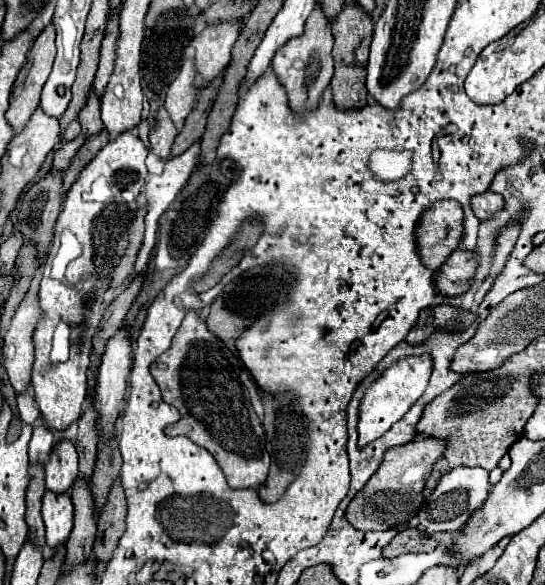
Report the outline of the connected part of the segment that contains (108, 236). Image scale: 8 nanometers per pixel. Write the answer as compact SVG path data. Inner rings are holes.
M124 132L116 136L112 142L108 142L94 160L80 172L78 180L70 188L64 208L56 220L54 228L54 241L48 249L44 262L44 276L40 282L40 308L44 310L42 320L36 326L34 332L34 348L36 348L36 360L34 360L34 372L32 372L32 386L34 386L34 400L38 404L38 410L44 418L44 424L48 430L66 430L72 422L76 422L82 414L82 402L86 398L86 370L90 364L90 352L92 352L92 336L102 320L104 314L104 292L110 288L110 274L118 266L118 260L122 260L128 244L128 234L132 220L136 218L136 194L144 188L144 178L148 176L148 168L144 164L148 156L148 148L144 142L130 132ZM82 284L78 290L76 286ZM64 320L70 324L70 358L64 364L56 364L50 372L42 372L42 366L48 364L50 354L50 340L58 326L58 322Z

